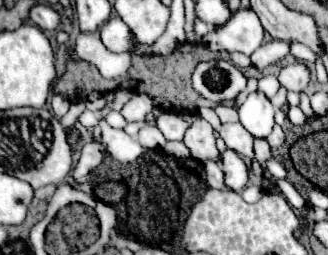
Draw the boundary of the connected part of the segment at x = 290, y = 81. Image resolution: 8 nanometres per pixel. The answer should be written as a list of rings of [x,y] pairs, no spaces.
[[[298,62],[298,64],[284,66],[278,74],[278,80],[284,88],[288,88],[292,92],[304,92],[304,88],[310,82],[310,72],[302,62]]]

